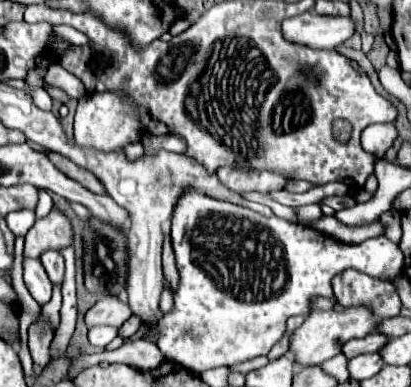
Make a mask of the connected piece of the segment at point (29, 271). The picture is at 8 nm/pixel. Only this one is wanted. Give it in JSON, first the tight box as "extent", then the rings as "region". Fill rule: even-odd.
{"extent":[24,258,52,306],"region":[[[24,258],[24,282],[26,282],[26,288],[30,290],[32,298],[40,306],[50,302],[52,286],[50,286],[50,280],[46,278],[46,272],[44,272],[44,266],[40,264],[40,260]]]}

